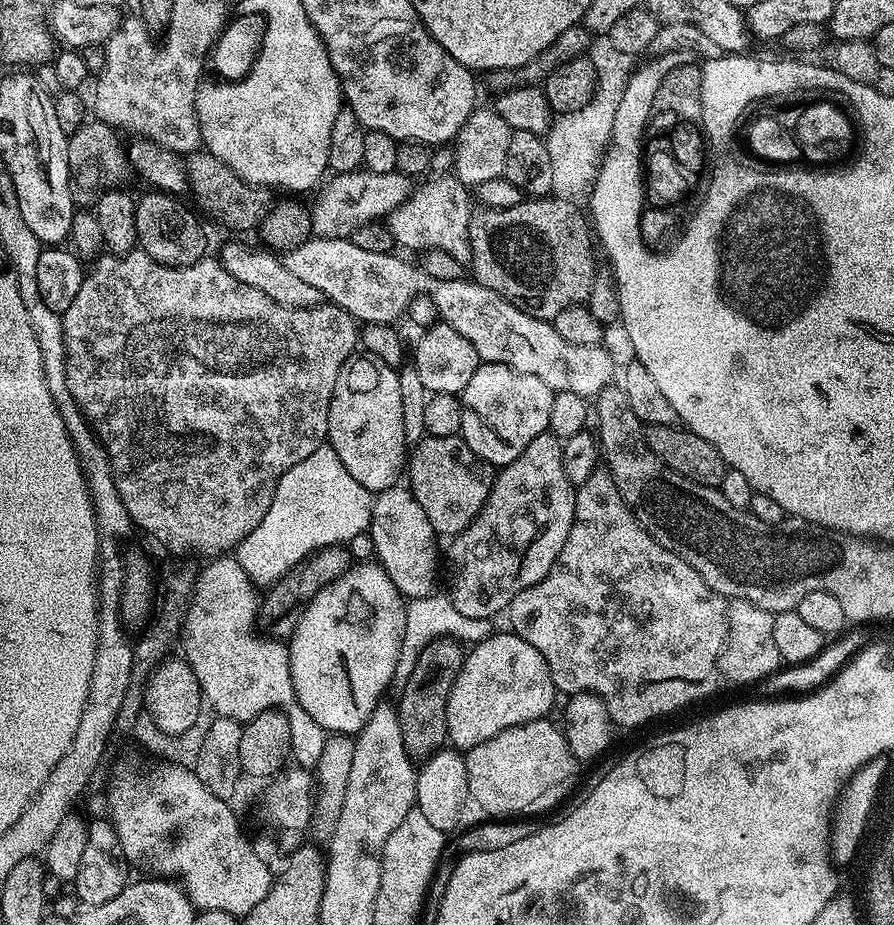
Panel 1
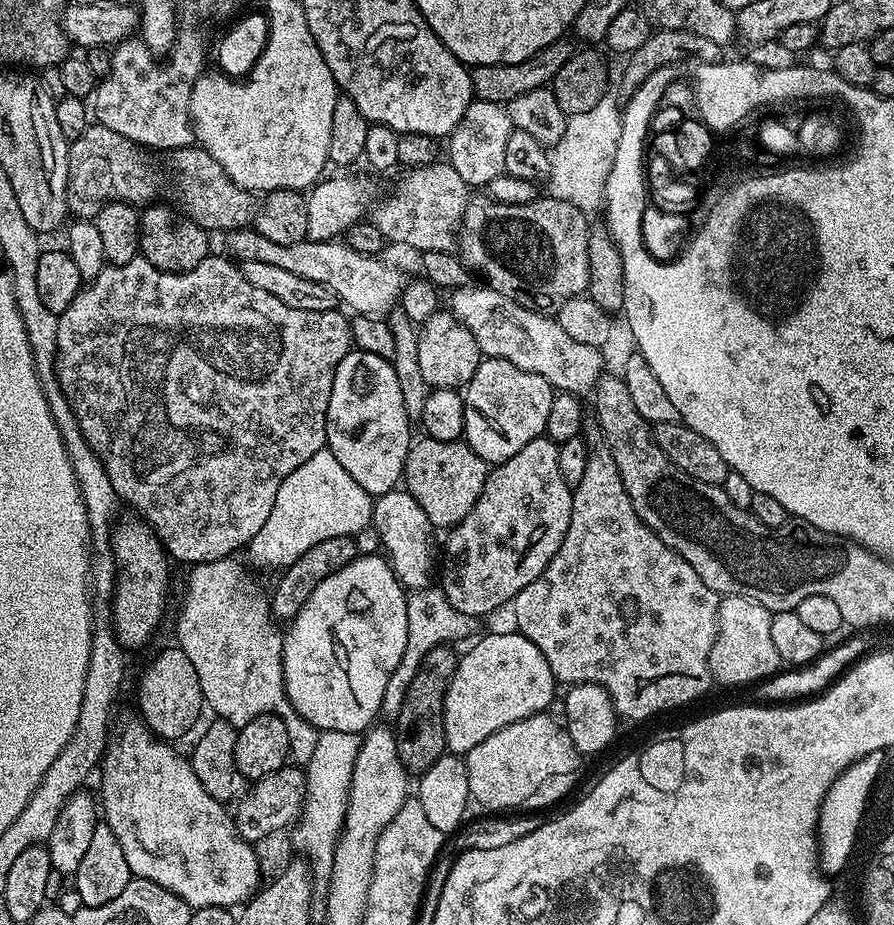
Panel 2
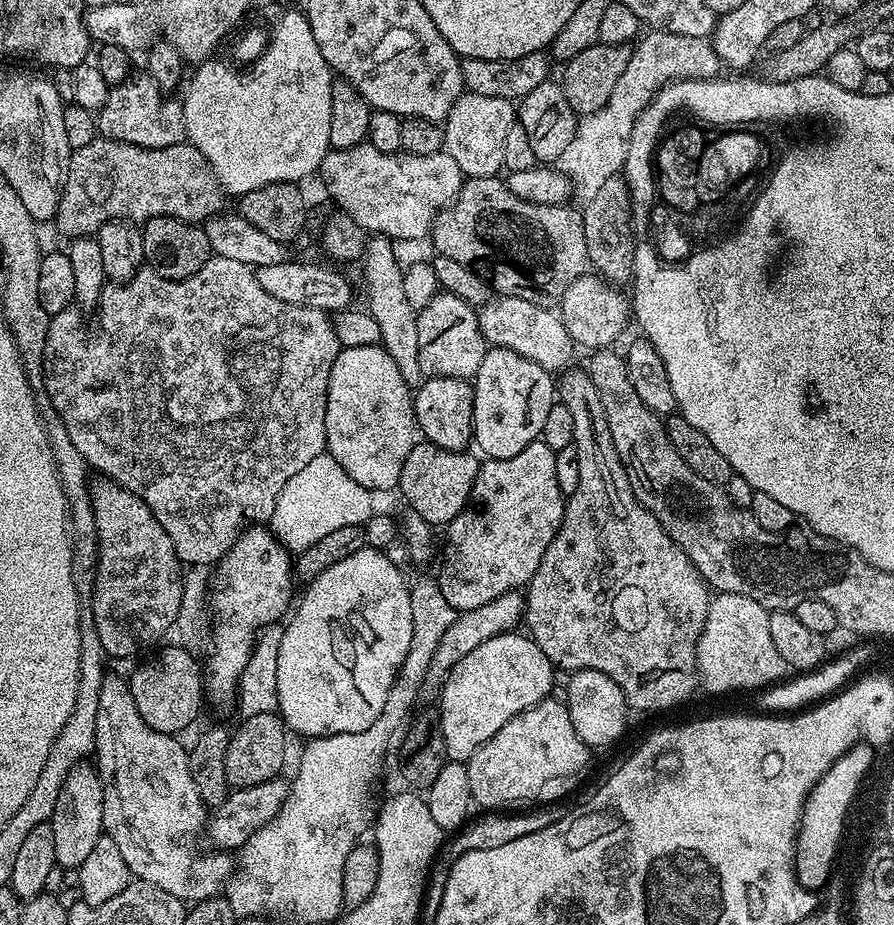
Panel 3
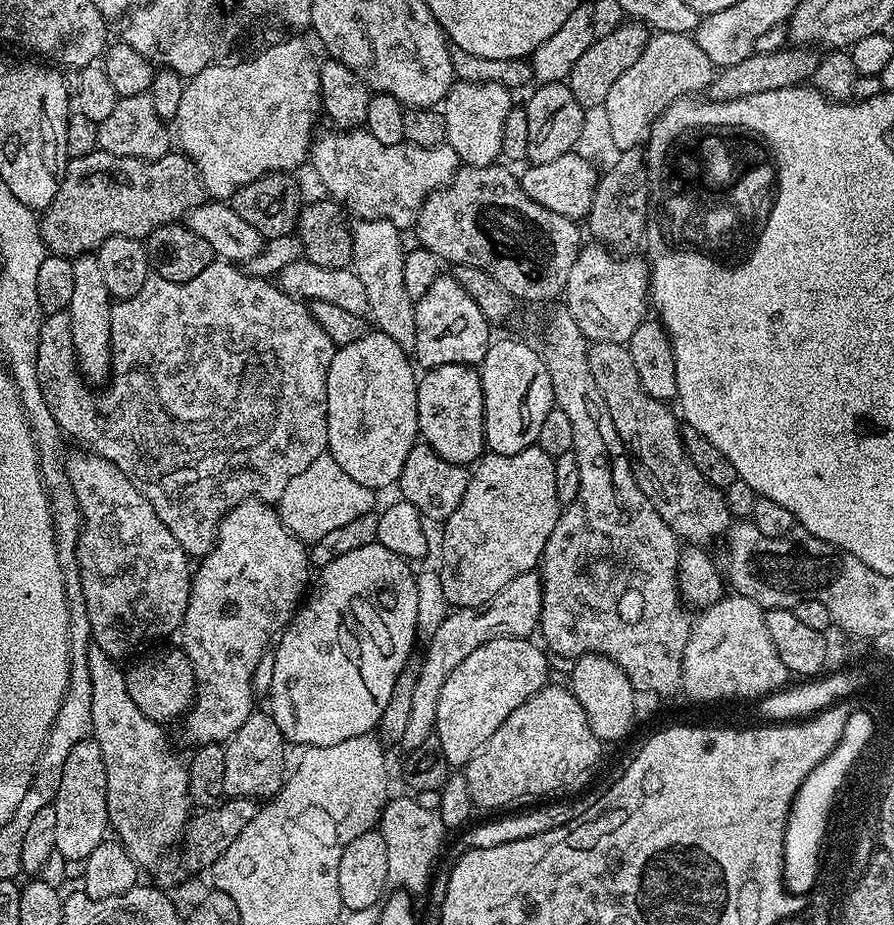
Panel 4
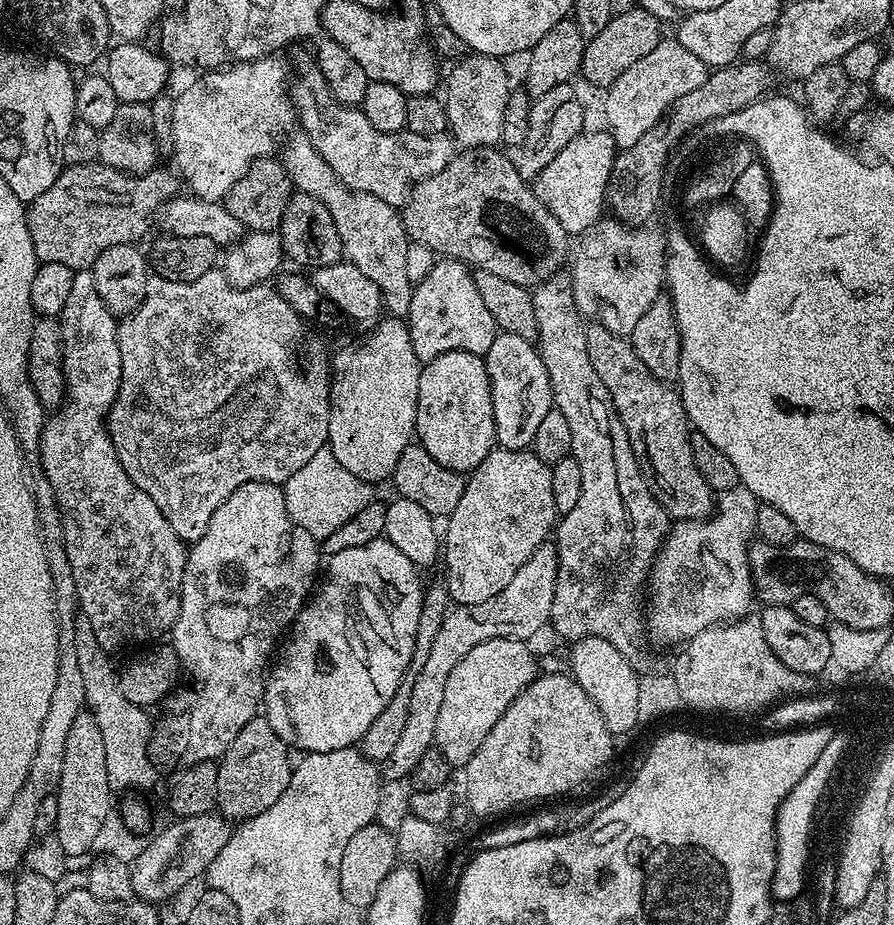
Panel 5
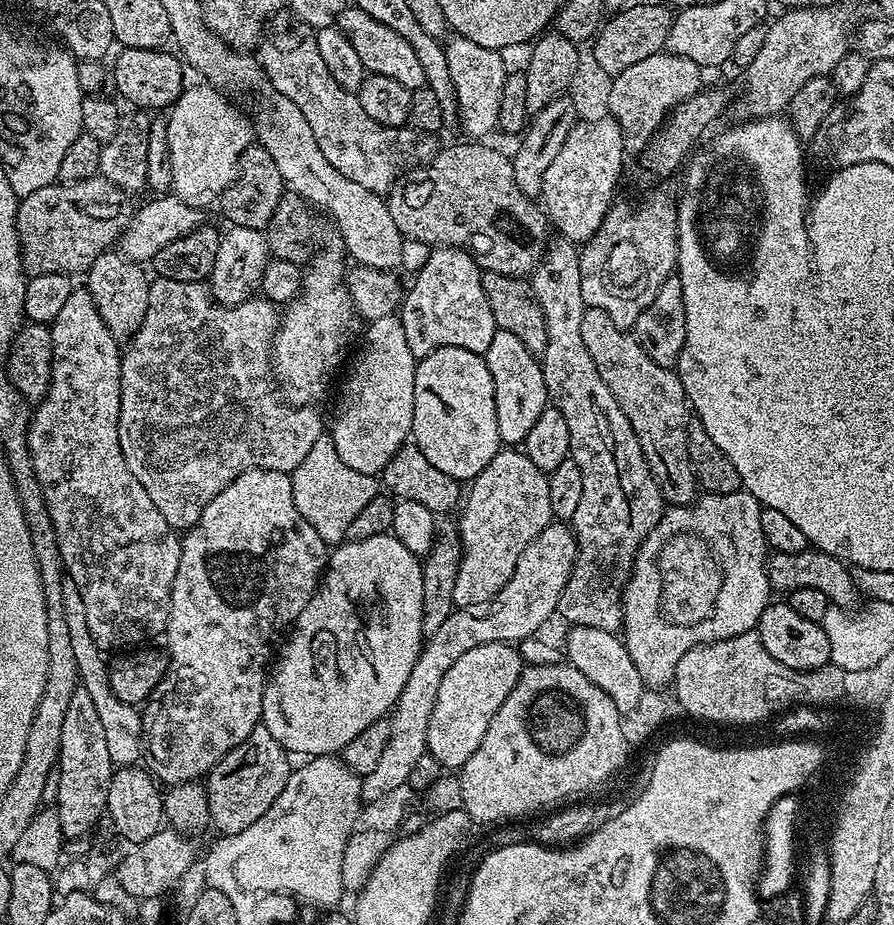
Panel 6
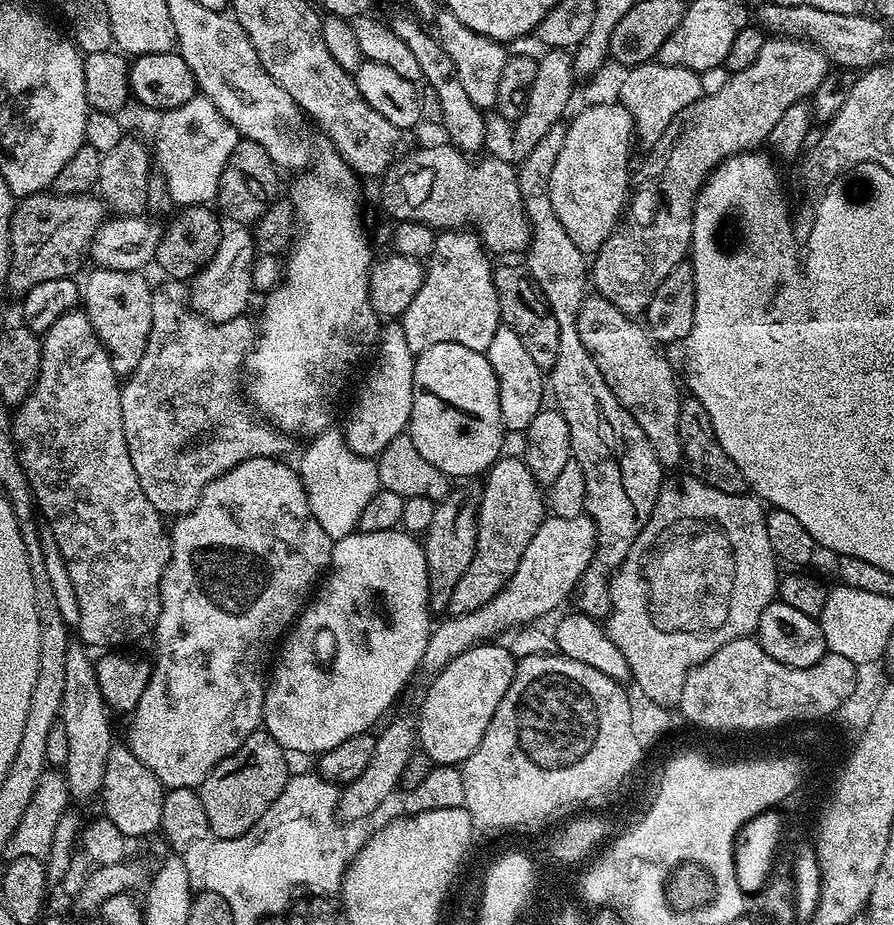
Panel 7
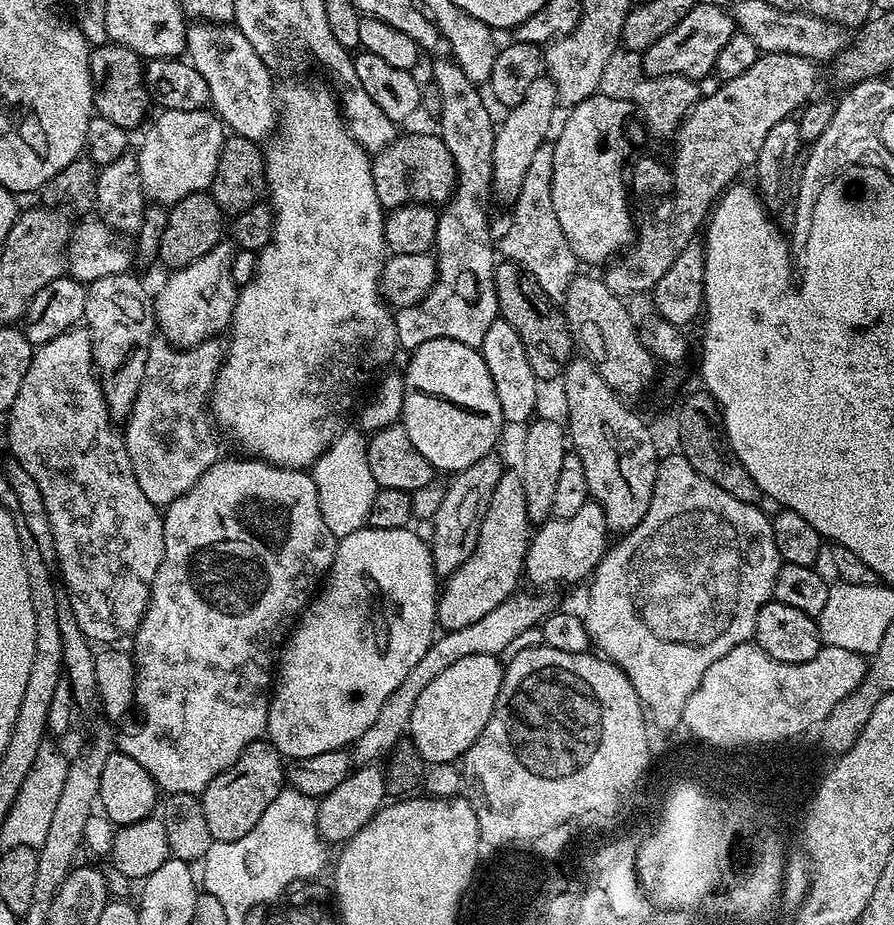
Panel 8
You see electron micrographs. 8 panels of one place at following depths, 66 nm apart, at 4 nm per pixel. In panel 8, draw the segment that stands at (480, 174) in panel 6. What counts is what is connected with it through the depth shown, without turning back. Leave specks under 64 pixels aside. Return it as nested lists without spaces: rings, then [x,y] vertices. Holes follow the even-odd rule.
[[[428,132],[397,135],[381,152],[375,153],[371,161],[374,190],[378,190],[378,202],[385,210],[401,208],[403,204],[413,202],[431,202],[440,206],[456,187],[454,158],[439,135],[433,133],[432,136]]]

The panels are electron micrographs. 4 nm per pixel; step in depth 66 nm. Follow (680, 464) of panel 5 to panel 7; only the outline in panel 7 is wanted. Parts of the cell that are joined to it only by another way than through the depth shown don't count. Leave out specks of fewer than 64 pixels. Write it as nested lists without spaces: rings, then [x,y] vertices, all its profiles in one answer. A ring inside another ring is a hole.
[[[588,294],[585,295],[576,318],[578,338],[582,338],[582,346],[590,350],[614,398],[618,398],[618,402],[632,415],[634,422],[642,426],[642,434],[646,434],[652,444],[658,462],[665,469],[671,470],[684,459],[678,430],[682,384],[665,353],[646,331],[645,325],[635,324],[632,320],[635,319],[629,313],[618,310],[618,306],[614,306],[614,302],[610,302],[605,296]]]

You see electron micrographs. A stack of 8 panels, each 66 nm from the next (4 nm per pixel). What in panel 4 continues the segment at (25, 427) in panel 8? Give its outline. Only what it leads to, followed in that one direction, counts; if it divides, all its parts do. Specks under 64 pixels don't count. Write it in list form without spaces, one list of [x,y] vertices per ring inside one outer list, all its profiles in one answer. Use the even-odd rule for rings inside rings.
[[[85,254],[72,260],[74,266],[74,295],[70,298],[70,306],[67,314],[70,318],[70,338],[74,342],[76,351],[76,366],[80,369],[80,375],[92,386],[100,386],[112,375],[112,331],[110,322],[114,315],[114,298],[106,290],[106,281],[102,279],[102,270],[98,266],[95,255]],[[69,451],[64,462],[68,481],[74,490],[74,498],[78,498],[78,510],[80,511],[82,522],[80,536],[76,540],[74,549],[76,564],[80,567],[80,588],[78,588],[78,594],[84,599],[86,614],[90,618],[91,643],[98,645],[102,650],[106,650],[108,656],[121,658],[120,656],[130,655],[135,648],[140,648],[143,644],[150,643],[151,640],[160,640],[163,636],[170,635],[171,632],[172,635],[179,633],[184,623],[186,606],[190,598],[190,590],[192,589],[193,573],[190,571],[190,564],[188,568],[190,557],[188,553],[182,550],[182,546],[178,546],[178,538],[174,538],[174,534],[170,534],[170,530],[166,530],[166,522],[162,522],[162,518],[158,518],[158,514],[154,514],[154,506],[150,506],[150,502],[138,490],[138,486],[134,486],[134,482],[130,482],[130,478],[126,478],[126,474],[122,474],[122,470],[118,470],[118,466],[114,466],[114,462],[97,456],[95,452],[79,451]]]

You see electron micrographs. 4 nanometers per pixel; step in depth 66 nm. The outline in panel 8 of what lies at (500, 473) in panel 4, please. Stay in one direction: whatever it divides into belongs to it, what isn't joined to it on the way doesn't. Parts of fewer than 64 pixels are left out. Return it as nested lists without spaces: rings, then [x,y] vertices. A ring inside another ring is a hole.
[[[506,470],[490,497],[490,506],[482,518],[478,546],[474,554],[443,581],[436,601],[436,622],[445,632],[462,630],[478,618],[486,618],[494,606],[506,602],[517,591],[516,583],[525,575],[524,559],[528,553],[530,521],[527,516],[525,487],[519,471]],[[529,528],[529,532],[528,532]]]

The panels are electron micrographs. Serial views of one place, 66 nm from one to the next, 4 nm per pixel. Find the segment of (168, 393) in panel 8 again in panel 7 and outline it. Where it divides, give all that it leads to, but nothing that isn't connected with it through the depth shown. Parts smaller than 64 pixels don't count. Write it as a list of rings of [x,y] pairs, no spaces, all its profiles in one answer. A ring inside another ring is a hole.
[[[168,280],[164,282],[161,288],[157,287],[152,293],[152,325],[150,326],[150,338],[146,342],[146,354],[142,354],[142,360],[127,377],[128,382],[126,380],[126,383],[121,387],[120,401],[122,402],[122,422],[126,430],[126,446],[130,450],[130,462],[134,462],[134,474],[138,474],[138,482],[142,482],[142,490],[146,494],[146,498],[150,498],[153,506],[165,517],[175,518],[194,510],[194,506],[204,497],[206,486],[210,482],[214,482],[214,478],[229,472],[234,466],[238,466],[255,456],[280,458],[285,455],[283,452],[288,448],[289,437],[257,415],[250,407],[249,401],[242,391],[242,373],[246,368],[246,357],[252,345],[256,343],[258,335],[257,325],[253,321],[251,324],[247,318],[248,316],[243,314],[232,321],[212,323],[200,313],[193,311],[190,307],[189,285],[179,280]]]

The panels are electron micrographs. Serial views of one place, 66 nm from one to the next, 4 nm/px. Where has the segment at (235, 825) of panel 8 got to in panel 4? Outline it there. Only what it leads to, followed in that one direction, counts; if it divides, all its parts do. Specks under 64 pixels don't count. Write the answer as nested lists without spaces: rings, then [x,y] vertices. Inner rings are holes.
[[[253,711],[246,722],[224,744],[226,774],[224,775],[224,794],[228,798],[251,798],[257,802],[267,801],[284,787],[286,767],[284,768],[284,748],[286,741],[282,730],[267,712]]]

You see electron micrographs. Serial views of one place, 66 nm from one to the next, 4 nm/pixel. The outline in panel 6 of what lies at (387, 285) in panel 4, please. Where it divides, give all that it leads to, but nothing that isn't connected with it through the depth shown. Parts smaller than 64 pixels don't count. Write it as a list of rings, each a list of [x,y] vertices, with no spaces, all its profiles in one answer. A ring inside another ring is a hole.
[[[265,90],[257,98],[254,136],[266,150],[266,154],[270,154],[270,158],[274,158],[274,166],[278,166],[278,174],[282,174],[287,190],[297,192],[310,205],[317,206],[318,204],[332,215],[340,230],[340,236],[344,239],[344,246],[349,254],[356,259],[357,265],[385,270],[400,268],[402,246],[405,239],[398,230],[394,217],[390,215],[387,199],[381,193],[366,190],[366,186],[361,186],[358,182],[350,182],[350,178],[346,178],[346,174],[334,170],[334,166],[330,166],[330,162],[326,162],[326,154],[322,154],[318,142],[314,139],[314,130],[310,130],[310,122],[306,122],[302,110],[298,110],[298,106],[294,106],[294,102],[290,102],[290,98],[271,90]]]

